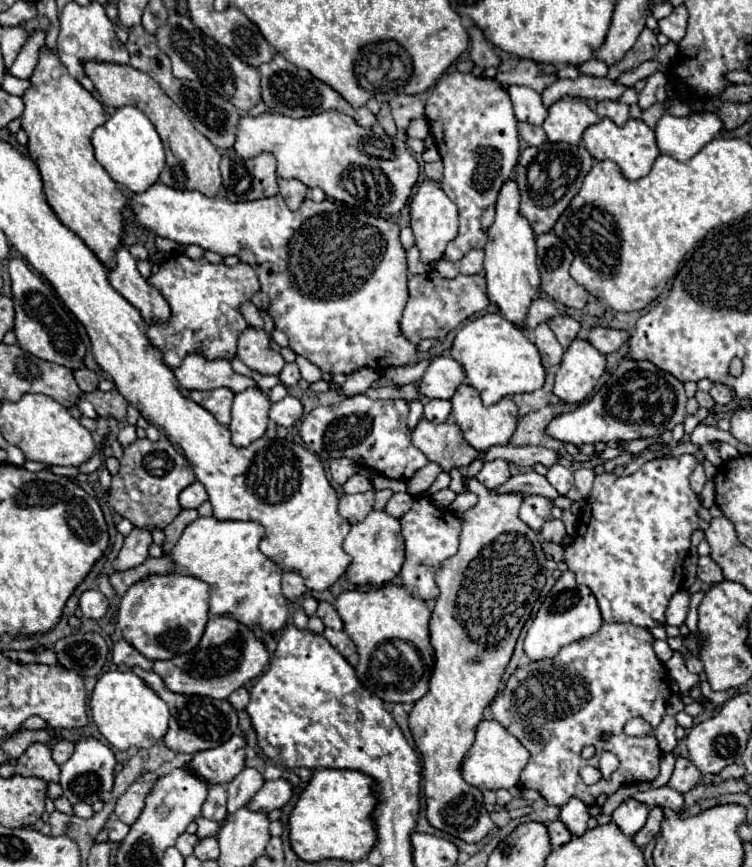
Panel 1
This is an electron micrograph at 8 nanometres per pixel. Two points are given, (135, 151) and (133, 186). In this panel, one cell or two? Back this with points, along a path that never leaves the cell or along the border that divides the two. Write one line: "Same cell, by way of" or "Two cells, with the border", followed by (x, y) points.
Same cell, by way of (135, 186)

